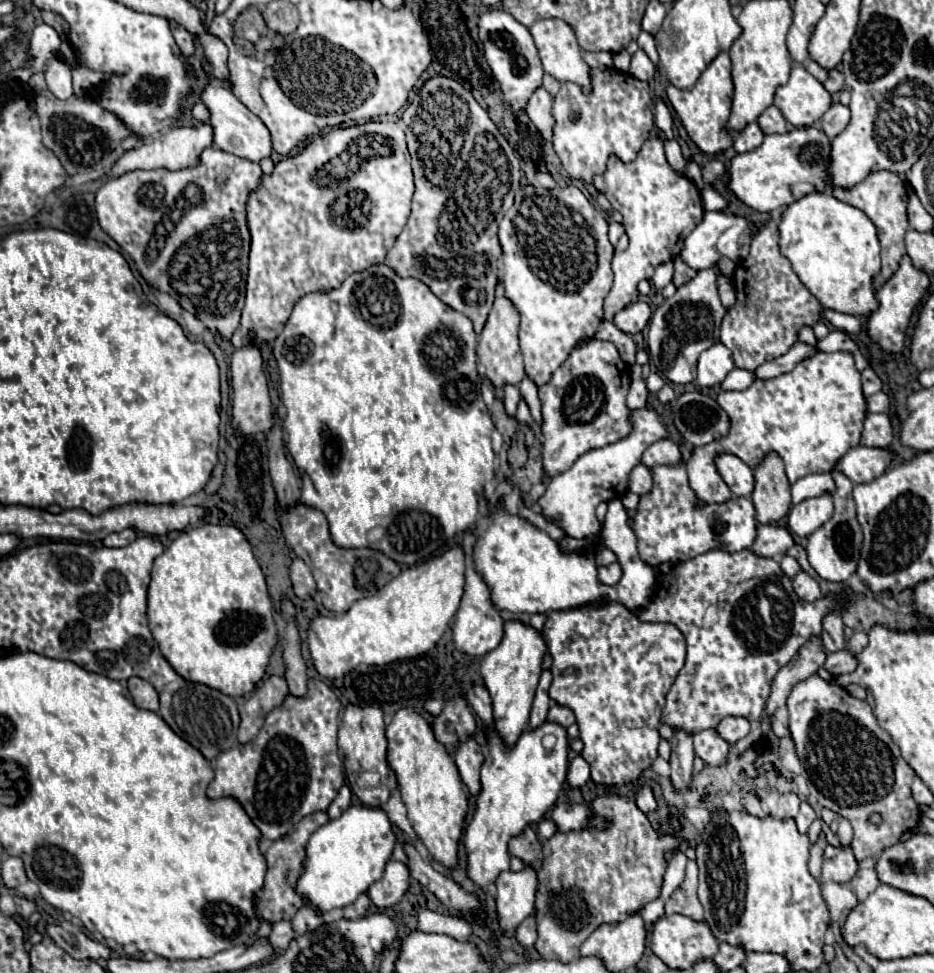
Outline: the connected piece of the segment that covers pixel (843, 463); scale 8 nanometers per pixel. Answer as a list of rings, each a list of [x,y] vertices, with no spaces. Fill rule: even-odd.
[[[857,445],[839,459],[835,471],[843,473],[853,483],[871,483],[885,473],[891,457],[893,455],[887,449],[871,449]]]

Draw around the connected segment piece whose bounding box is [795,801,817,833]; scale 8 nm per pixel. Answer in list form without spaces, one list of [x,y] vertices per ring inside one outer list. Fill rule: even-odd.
[[[801,803],[801,809],[799,809],[799,815],[797,815],[797,819],[795,819],[795,823],[797,823],[797,829],[799,829],[799,833],[807,833],[809,831],[809,827],[811,827],[811,823],[815,821],[815,811],[809,807],[809,803]]]

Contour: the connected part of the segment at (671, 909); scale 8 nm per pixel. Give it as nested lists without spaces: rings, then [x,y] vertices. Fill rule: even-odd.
[[[689,861],[687,865],[687,877],[679,889],[665,901],[665,915],[681,913],[695,921],[703,921],[703,907],[697,899],[697,865],[695,861]]]

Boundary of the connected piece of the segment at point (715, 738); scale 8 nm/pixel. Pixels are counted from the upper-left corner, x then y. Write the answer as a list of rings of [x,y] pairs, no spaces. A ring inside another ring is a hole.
[[[715,729],[695,733],[693,749],[695,749],[695,755],[701,757],[711,767],[723,767],[729,759],[729,745],[715,733]]]

